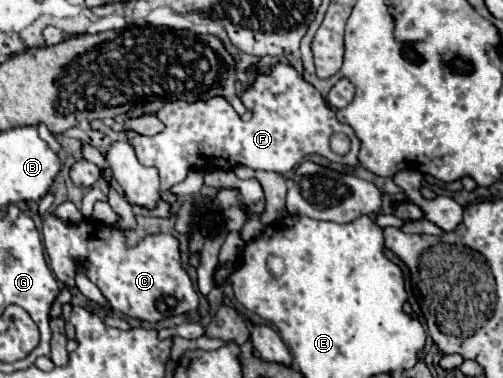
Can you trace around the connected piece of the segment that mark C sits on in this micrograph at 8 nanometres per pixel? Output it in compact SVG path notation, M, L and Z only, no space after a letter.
M44 217L44 247L50 251L50 269L66 287L74 287L78 269L98 285L114 311L120 311L138 321L158 323L172 315L182 315L198 307L198 291L180 263L178 239L172 235L146 235L134 247L126 245L124 231L100 223L96 219L82 219L80 223L66 223L58 217Z

